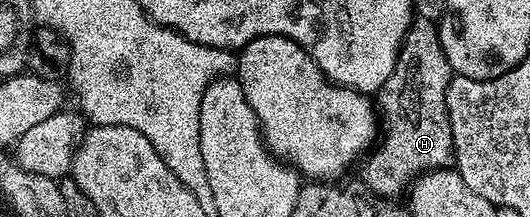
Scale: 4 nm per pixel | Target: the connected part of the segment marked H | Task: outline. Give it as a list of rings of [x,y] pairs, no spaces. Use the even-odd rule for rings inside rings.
[[[413,17],[402,40],[394,72],[390,72],[390,80],[386,80],[378,91],[378,122],[383,130],[382,137],[358,166],[359,181],[380,198],[399,199],[399,194],[401,197],[421,174],[445,169],[453,161],[452,133],[446,112],[446,88],[452,77],[446,52],[442,52],[437,23],[431,18]]]

